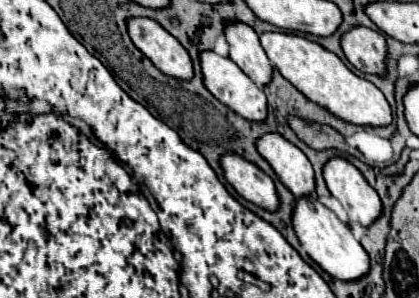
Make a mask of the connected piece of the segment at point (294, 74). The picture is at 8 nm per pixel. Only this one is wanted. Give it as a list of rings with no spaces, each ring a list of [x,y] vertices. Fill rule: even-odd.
[[[264,32],[260,36],[260,42],[270,62],[288,82],[292,82],[308,100],[326,108],[340,120],[370,128],[386,128],[394,122],[392,108],[384,98],[384,94],[366,78],[360,78],[354,72],[350,72],[336,54],[328,52],[320,44],[310,42],[304,36],[286,32]]]

